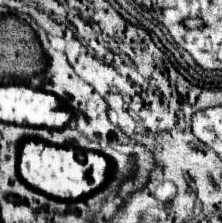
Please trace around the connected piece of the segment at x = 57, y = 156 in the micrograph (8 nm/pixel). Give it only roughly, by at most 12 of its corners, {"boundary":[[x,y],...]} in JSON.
{"boundary":[[25,140],[17,170],[61,200],[99,190],[109,160]]}

